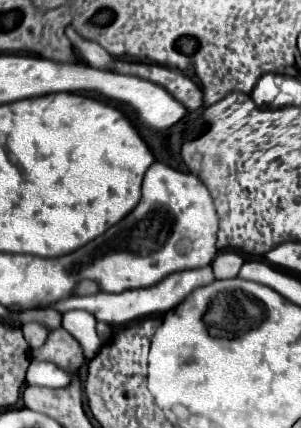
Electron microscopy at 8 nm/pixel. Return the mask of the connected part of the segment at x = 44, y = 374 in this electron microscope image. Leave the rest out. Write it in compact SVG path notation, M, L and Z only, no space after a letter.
M33 359L29 369L27 369L27 383L29 385L39 385L39 387L67 387L71 375L67 375L63 369L55 367L53 363L47 361L37 361Z

